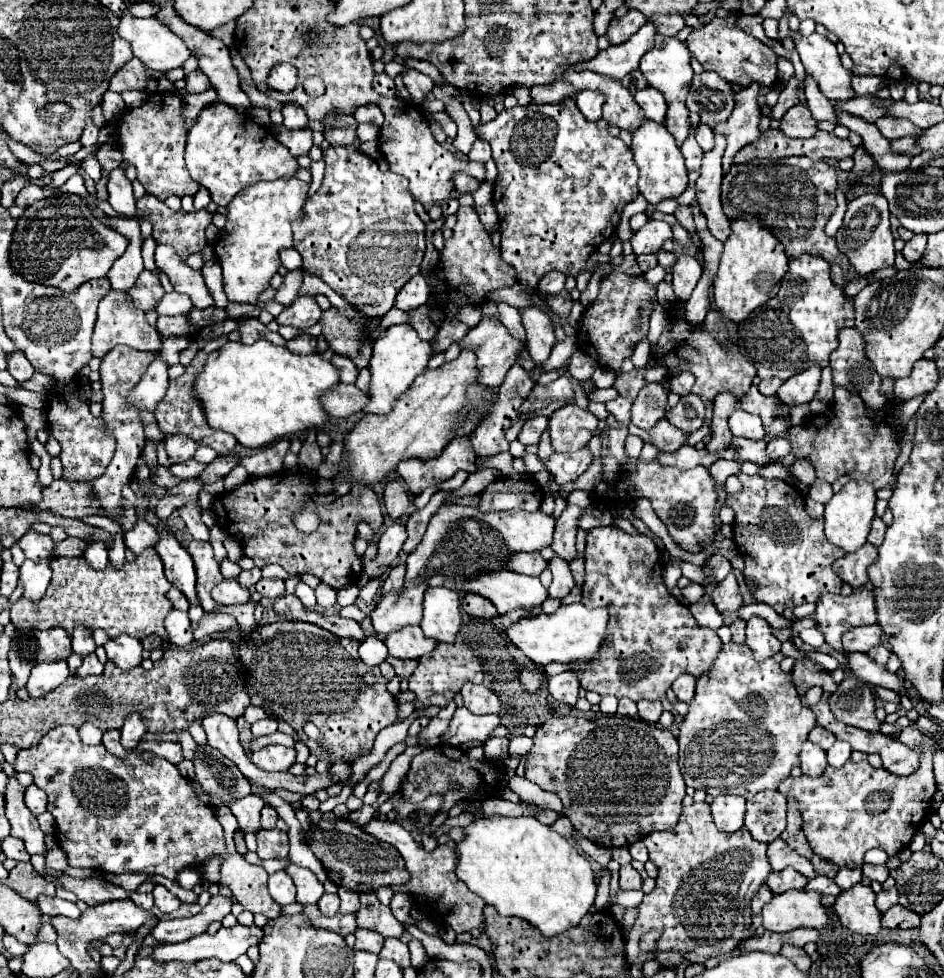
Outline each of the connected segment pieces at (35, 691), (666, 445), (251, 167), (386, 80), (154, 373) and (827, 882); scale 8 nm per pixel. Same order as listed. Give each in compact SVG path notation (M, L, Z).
M66 660L44 662L44 664L38 664L36 668L32 668L26 688L28 688L30 696L46 694L52 688L56 688L58 684L62 684L68 676L70 676L70 668L68 668Z
M660 420L650 432L640 430L634 424L630 424L630 434L640 436L642 440L654 444L662 452L676 452L688 440L688 434L682 432L682 430L676 430L672 424L668 424L668 420Z
M224 102L206 106L186 138L186 166L192 180L210 192L212 202L228 206L230 200L248 184L260 180L276 180L280 176L294 176L298 170L296 158L270 132L258 126L250 116L236 112Z
M382 72L382 74L376 74L373 79L373 88L380 94L380 96L395 96L396 95L396 87L394 84L394 80L386 74L386 72Z
M156 356L154 362L148 366L140 384L128 394L128 400L138 410L156 410L156 404L164 398L168 390L168 364Z
M818 876L818 878L810 880L806 888L808 888L808 890L818 890L818 892L822 894L822 904L824 904L826 908L828 908L828 906L834 906L836 898L838 898L840 892L842 892L842 888L840 888L832 878L828 878L828 876Z

